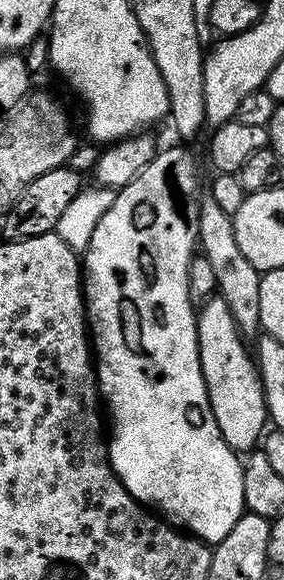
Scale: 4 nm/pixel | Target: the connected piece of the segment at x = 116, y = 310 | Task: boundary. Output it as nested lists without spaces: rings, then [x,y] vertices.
[[[160,148],[156,152],[155,158],[139,172],[137,179],[133,179],[124,189],[116,192],[113,207],[109,207],[109,211],[105,211],[105,215],[101,215],[97,227],[93,227],[93,235],[82,254],[81,265],[85,270],[85,276],[82,278],[83,300],[89,333],[93,338],[95,380],[106,408],[107,405],[111,408],[107,455],[111,459],[113,471],[119,476],[121,483],[129,491],[129,495],[133,495],[133,499],[140,505],[150,507],[156,514],[166,518],[170,524],[214,547],[219,544],[221,539],[225,539],[225,535],[229,535],[229,531],[233,531],[233,527],[239,522],[245,510],[243,507],[243,488],[241,487],[243,467],[236,450],[231,449],[229,443],[225,443],[225,439],[217,427],[217,419],[211,410],[205,379],[201,371],[201,359],[199,358],[197,309],[189,295],[189,263],[197,253],[200,200],[199,169],[195,166],[194,155],[187,149]]]

